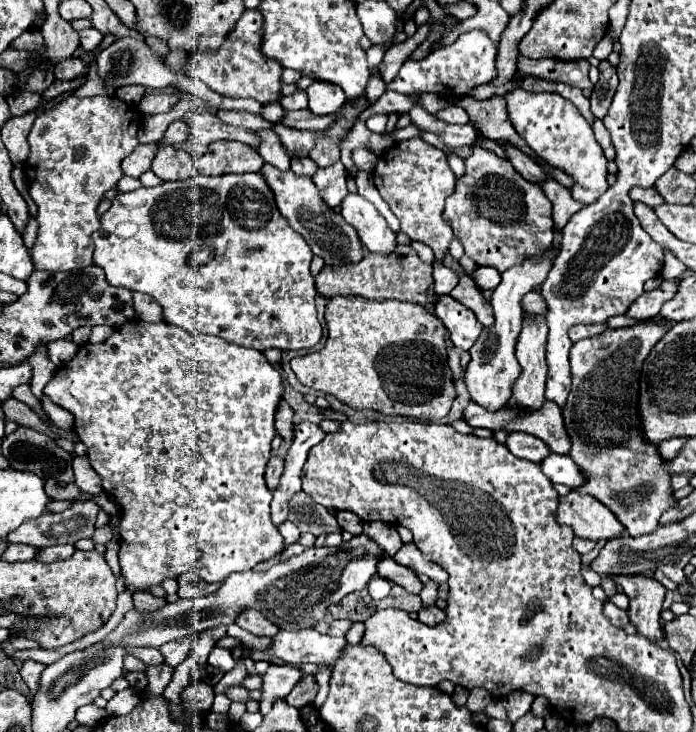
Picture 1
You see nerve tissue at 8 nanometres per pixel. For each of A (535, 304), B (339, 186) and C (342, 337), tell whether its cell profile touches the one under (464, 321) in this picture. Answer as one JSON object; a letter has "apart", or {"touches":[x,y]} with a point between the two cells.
{"A":"apart","B":"apart","C":{"touches":[441,321]}}

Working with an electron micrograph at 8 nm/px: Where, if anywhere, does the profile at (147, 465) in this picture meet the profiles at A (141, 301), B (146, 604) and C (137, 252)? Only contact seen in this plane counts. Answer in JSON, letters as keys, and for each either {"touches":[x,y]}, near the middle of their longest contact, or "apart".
{"A":{"touches":[148,320]},"B":{"touches":[141,591]},"C":{"touches":[213,335]}}

